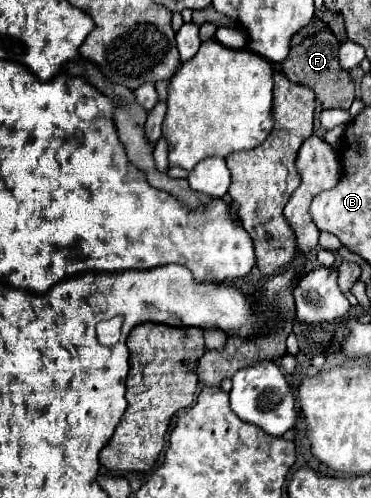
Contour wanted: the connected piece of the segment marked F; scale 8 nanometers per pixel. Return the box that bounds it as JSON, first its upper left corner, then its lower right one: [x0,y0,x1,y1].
[282,34,354,110]

